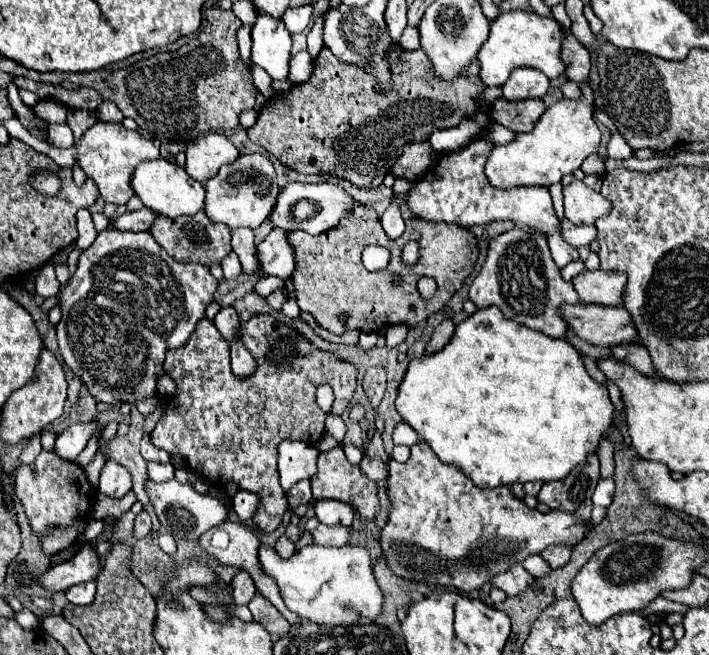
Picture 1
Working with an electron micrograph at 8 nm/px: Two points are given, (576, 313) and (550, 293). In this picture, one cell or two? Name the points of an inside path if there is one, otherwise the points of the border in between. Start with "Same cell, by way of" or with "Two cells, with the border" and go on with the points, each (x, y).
Two cells, with the border (568, 329), (567, 321), (563, 320), (563, 317), (560, 315), (560, 307), (563, 304), (571, 305), (581, 303), (582, 301)

